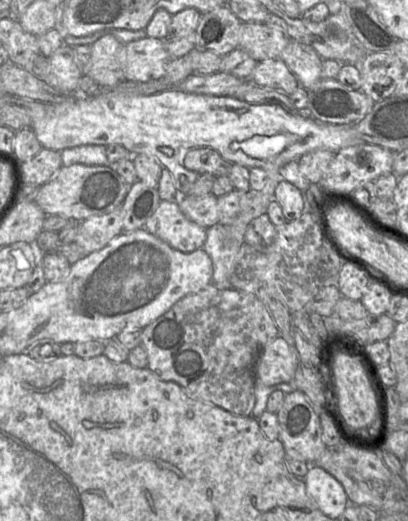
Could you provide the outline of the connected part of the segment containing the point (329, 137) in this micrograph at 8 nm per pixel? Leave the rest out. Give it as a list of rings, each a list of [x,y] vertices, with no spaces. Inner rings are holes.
[[[170,88],[152,95],[131,95],[125,93],[98,93],[89,97],[69,97],[57,103],[47,103],[46,115],[32,123],[43,148],[62,151],[81,145],[121,145],[132,155],[146,154],[171,173],[175,187],[180,195],[188,193],[191,186],[201,174],[185,168],[183,161],[189,150],[208,147],[217,151],[220,156],[233,164],[247,168],[258,167],[267,171],[268,179],[265,187],[251,193],[251,205],[245,209],[231,224],[228,225],[232,237],[242,245],[244,234],[249,223],[266,213],[274,200],[274,192],[282,180],[280,169],[291,161],[313,150],[328,150],[333,153],[354,145],[365,144],[356,130],[355,124],[324,124],[311,118],[305,112],[292,114],[275,104],[252,104],[230,96],[212,96],[184,92]]]

